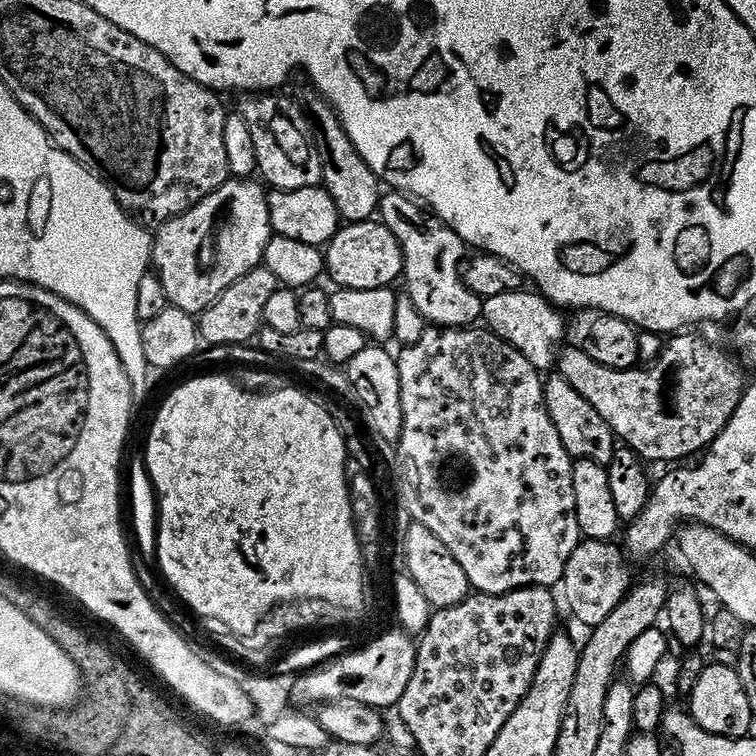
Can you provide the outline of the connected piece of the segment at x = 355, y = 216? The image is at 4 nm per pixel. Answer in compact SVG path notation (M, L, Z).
M323 98L315 99L306 104L306 115L322 166L322 186L330 194L341 221L353 224L359 220L373 219L380 206L382 181L376 177L374 170L370 170L370 166L366 166L362 154L354 150L354 142L350 142L350 136L346 134L332 105Z

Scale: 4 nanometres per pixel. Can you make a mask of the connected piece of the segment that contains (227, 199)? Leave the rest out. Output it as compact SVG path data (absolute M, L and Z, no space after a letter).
M229 178L222 186L194 202L194 206L182 210L182 214L170 218L155 229L151 237L150 264L158 282L162 282L162 290L166 290L169 305L198 314L211 300L218 298L218 294L222 294L222 290L226 290L226 286L230 286L234 278L242 278L246 270L261 267L266 242L272 235L274 233L265 185L256 178Z

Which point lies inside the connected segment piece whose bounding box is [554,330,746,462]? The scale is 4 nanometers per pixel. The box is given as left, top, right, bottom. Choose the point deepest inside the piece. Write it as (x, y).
(678, 403)

